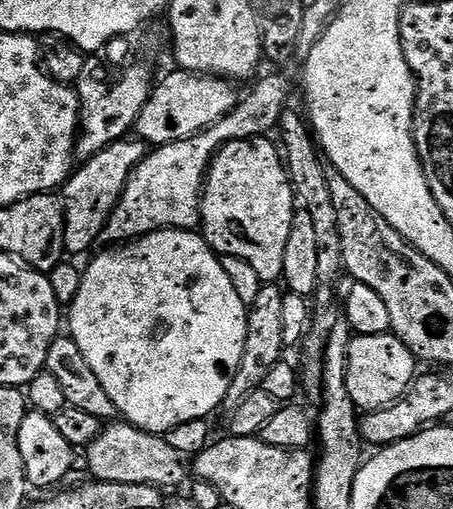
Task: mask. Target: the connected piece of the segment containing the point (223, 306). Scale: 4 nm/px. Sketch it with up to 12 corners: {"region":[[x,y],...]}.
{"region":[[205,236],[85,265],[68,335],[125,423],[210,418],[248,306]]}

